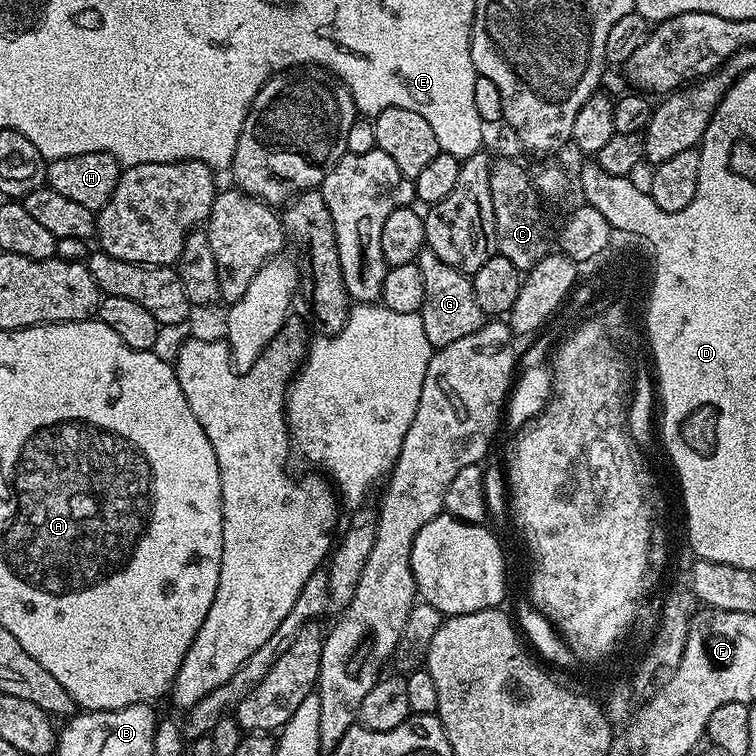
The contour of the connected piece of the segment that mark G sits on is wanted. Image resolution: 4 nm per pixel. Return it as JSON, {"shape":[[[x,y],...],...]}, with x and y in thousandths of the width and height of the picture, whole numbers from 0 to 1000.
{"shape":[[[569,332],[556,335],[554,352],[558,357],[558,374],[563,378],[561,403],[554,414],[558,433],[563,437],[563,447],[573,462],[595,458],[595,452],[606,452],[606,447],[616,447],[616,442],[627,442],[627,437],[643,427],[638,405],[627,399],[627,384],[623,369],[615,361],[601,357],[601,352],[590,352],[579,336]]]}

